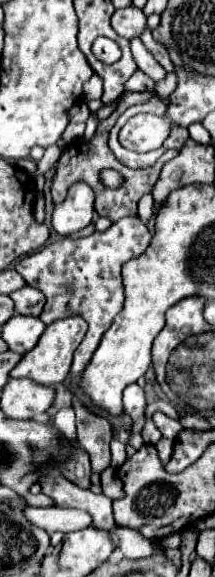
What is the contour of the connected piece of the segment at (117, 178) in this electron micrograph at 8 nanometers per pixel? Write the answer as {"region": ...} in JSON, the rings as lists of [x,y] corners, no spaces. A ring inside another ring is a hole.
{"region":[[[106,169],[101,172],[101,180],[105,187],[109,187],[112,189],[116,189],[117,187],[121,186],[123,183],[123,179],[121,175],[112,169]]]}

